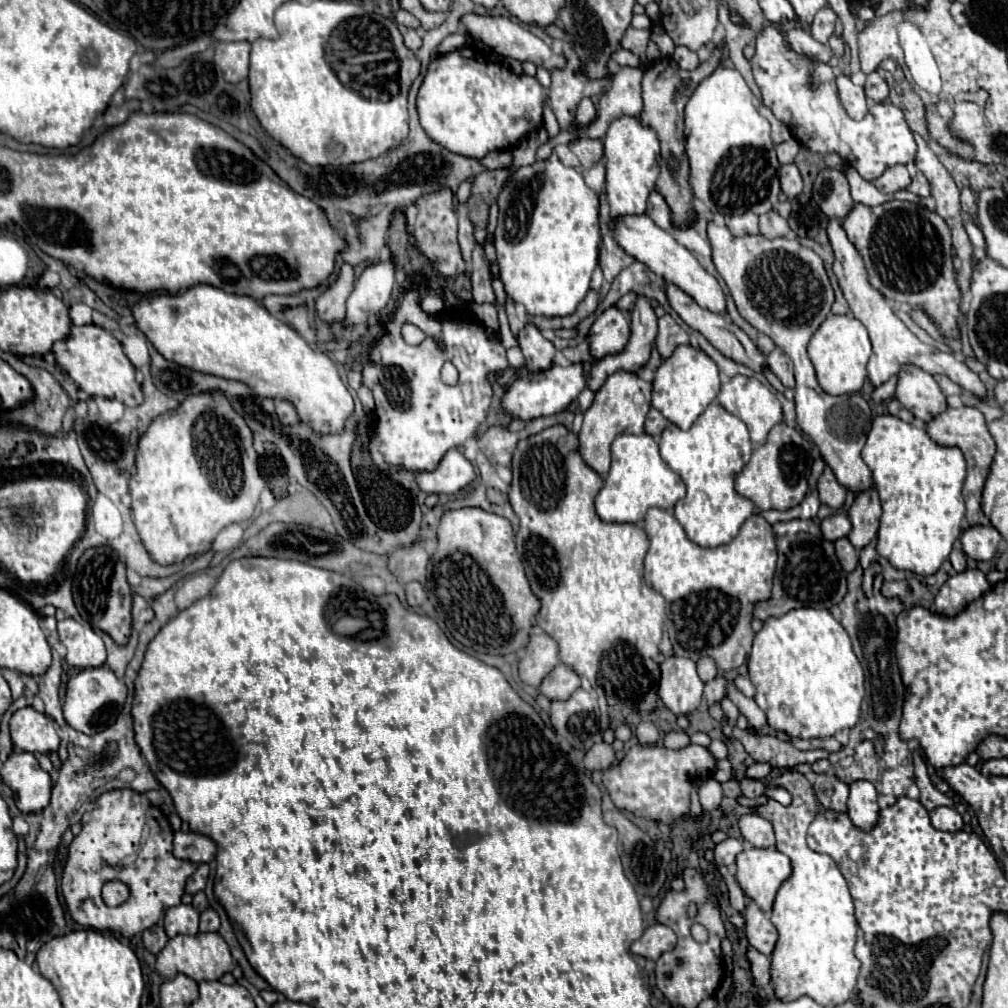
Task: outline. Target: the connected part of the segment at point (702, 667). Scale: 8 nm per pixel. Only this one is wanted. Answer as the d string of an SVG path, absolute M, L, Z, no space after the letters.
M703 657L703 659L697 663L697 673L699 673L699 677L701 677L703 683L713 681L713 679L719 675L713 659L709 659L709 657Z

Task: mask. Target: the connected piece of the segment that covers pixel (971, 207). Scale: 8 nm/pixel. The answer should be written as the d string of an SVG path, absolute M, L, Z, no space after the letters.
M969 189L961 191L961 207L963 207L963 213L971 221L975 221L975 195L973 195L973 191L969 191Z

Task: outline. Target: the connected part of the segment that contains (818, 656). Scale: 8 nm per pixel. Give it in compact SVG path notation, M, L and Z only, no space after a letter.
M801 607L787 611L781 617L767 617L763 629L753 639L753 651L747 665L751 683L757 687L755 701L767 713L769 727L775 731L785 731L791 737L813 739L833 737L837 731L851 729L859 723L861 701L865 695L863 667L851 649L847 631L827 609Z

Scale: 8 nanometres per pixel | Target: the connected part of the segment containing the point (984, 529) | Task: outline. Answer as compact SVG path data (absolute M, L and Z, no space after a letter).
M973 525L961 533L959 541L967 557L975 561L989 561L997 551L1001 535L991 525Z

